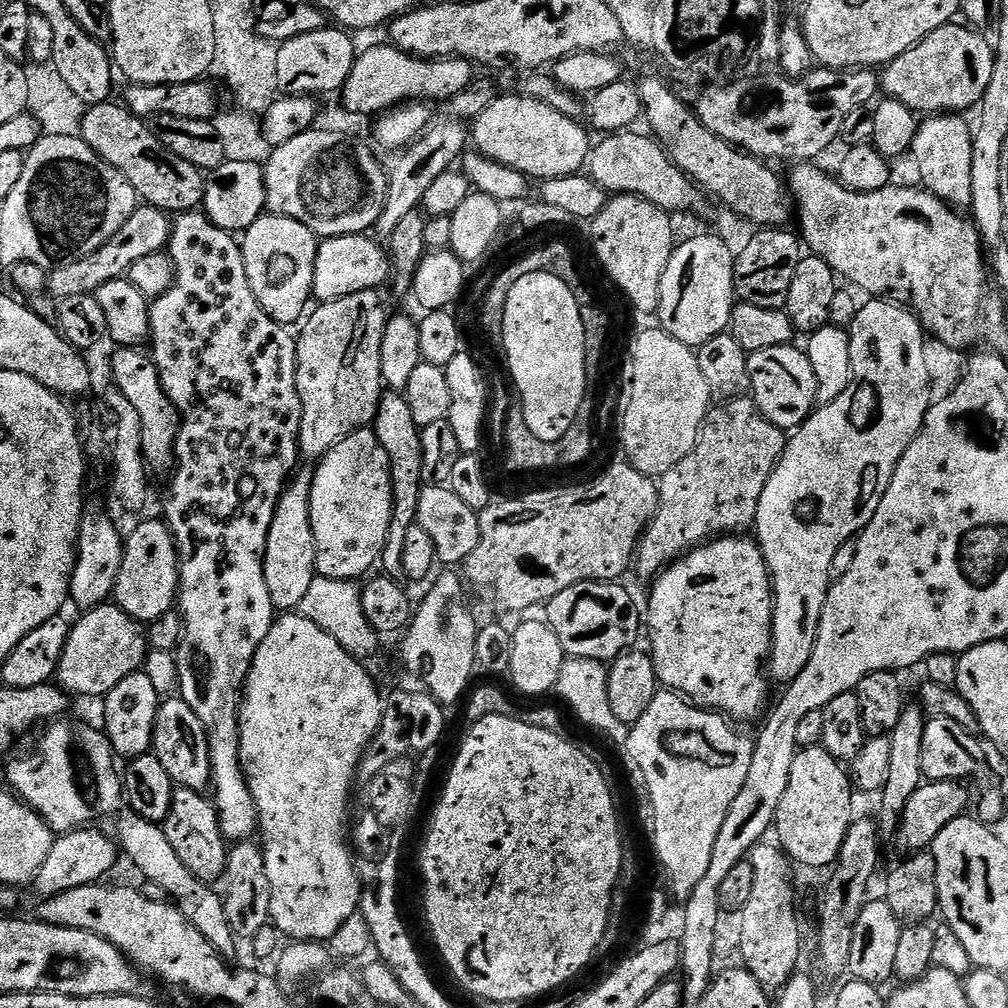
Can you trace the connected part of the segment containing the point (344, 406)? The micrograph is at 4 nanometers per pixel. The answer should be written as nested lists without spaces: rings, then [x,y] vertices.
[[[373,290],[321,303],[316,306],[320,308],[311,309],[312,317],[310,312],[303,321],[304,329],[296,336],[296,381],[298,398],[302,398],[300,454],[305,461],[319,461],[342,438],[359,428],[369,427],[375,421],[382,395],[382,334],[386,323],[380,295],[379,291]]]

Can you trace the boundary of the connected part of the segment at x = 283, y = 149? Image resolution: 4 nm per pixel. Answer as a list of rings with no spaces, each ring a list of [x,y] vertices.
[[[309,130],[290,138],[290,142],[275,145],[272,156],[264,164],[267,211],[302,222],[302,226],[309,228],[317,238],[358,236],[375,229],[382,214],[382,206],[386,206],[388,172],[380,165],[379,158],[372,153],[373,145],[363,144],[355,138],[352,134]]]

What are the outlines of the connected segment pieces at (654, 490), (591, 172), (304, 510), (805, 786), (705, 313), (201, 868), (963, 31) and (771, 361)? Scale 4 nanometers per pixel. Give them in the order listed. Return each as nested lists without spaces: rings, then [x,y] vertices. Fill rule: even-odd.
[[[627,462],[614,465],[592,485],[548,488],[545,492],[532,492],[529,496],[516,496],[513,500],[493,499],[491,504],[479,509],[478,546],[474,546],[474,554],[464,561],[463,575],[466,580],[468,575],[469,585],[472,583],[486,599],[493,600],[504,612],[524,612],[535,604],[547,605],[554,594],[562,594],[562,590],[578,582],[619,581],[620,575],[633,567],[636,546],[654,518],[659,501],[657,481]]]
[[[625,130],[603,137],[600,145],[588,153],[587,175],[608,194],[627,194],[640,196],[646,202],[654,202],[662,211],[669,214],[695,209],[701,193],[677,164],[669,160],[659,140],[651,135]]]
[[[297,471],[285,487],[270,526],[264,555],[266,590],[270,590],[272,604],[277,610],[299,609],[310,582],[316,579],[316,547],[310,526],[310,490],[312,472]]]
[[[823,746],[797,751],[794,766],[790,766],[790,782],[778,814],[774,836],[784,853],[804,868],[831,869],[842,850],[848,828],[854,819],[852,813],[854,784],[841,761],[834,759]]]
[[[699,234],[677,243],[660,283],[659,327],[693,350],[710,342],[710,338],[727,332],[733,307],[737,303],[735,265],[726,242],[716,234]]]
[[[177,787],[172,793],[172,809],[162,827],[166,838],[170,838],[170,846],[174,846],[174,854],[182,858],[182,866],[186,866],[190,874],[205,882],[219,881],[225,875],[230,848],[220,832],[215,803],[205,793]]]
[[[960,22],[934,30],[886,65],[882,72],[883,95],[902,102],[917,114],[960,114],[963,108],[975,109],[986,94],[996,62],[990,40],[979,34]]]
[[[796,346],[758,350],[749,355],[748,372],[752,376],[751,399],[755,400],[758,411],[770,422],[774,422],[774,426],[785,430],[795,430],[812,415],[814,409],[817,407],[815,374],[807,351],[800,349],[799,352]]]

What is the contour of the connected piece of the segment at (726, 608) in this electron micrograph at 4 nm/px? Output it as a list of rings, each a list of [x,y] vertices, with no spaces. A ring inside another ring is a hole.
[[[725,534],[669,564],[655,577],[648,612],[646,608],[646,636],[652,639],[650,655],[657,681],[667,691],[679,692],[695,707],[719,712],[733,721],[759,721],[769,703],[766,661],[772,650],[772,575],[757,541],[748,538],[744,534]]]

